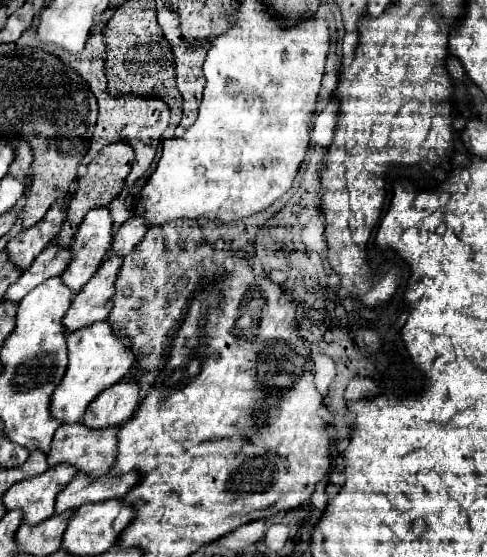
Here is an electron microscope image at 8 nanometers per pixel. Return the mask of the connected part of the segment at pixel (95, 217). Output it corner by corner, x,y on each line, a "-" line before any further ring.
95,207
85,215
71,245
73,261
61,275
73,293
79,293
105,261
113,236
113,217
109,207

